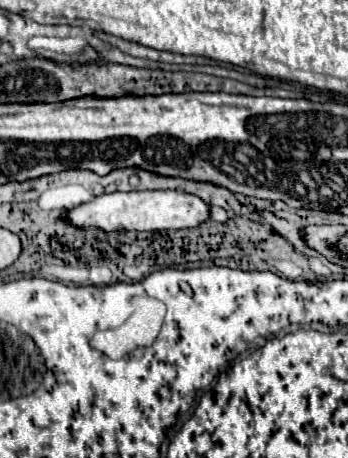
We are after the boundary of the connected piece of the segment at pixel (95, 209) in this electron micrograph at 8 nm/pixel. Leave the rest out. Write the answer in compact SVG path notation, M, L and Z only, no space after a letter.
M129 191L129 193L109 193L99 195L89 203L73 207L67 213L69 221L77 227L99 227L103 231L167 231L197 227L211 217L211 205L203 203L197 195L185 191Z

